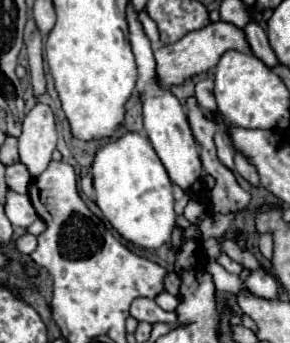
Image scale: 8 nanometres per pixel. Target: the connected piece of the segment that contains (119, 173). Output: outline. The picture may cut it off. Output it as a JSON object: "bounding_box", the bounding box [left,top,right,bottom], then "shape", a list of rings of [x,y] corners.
{"bounding_box":[90,133,177,249],"shape":[[[125,133],[121,139],[101,147],[90,174],[97,193],[95,203],[125,241],[143,249],[157,249],[171,239],[177,217],[173,211],[171,179],[145,135]]]}

